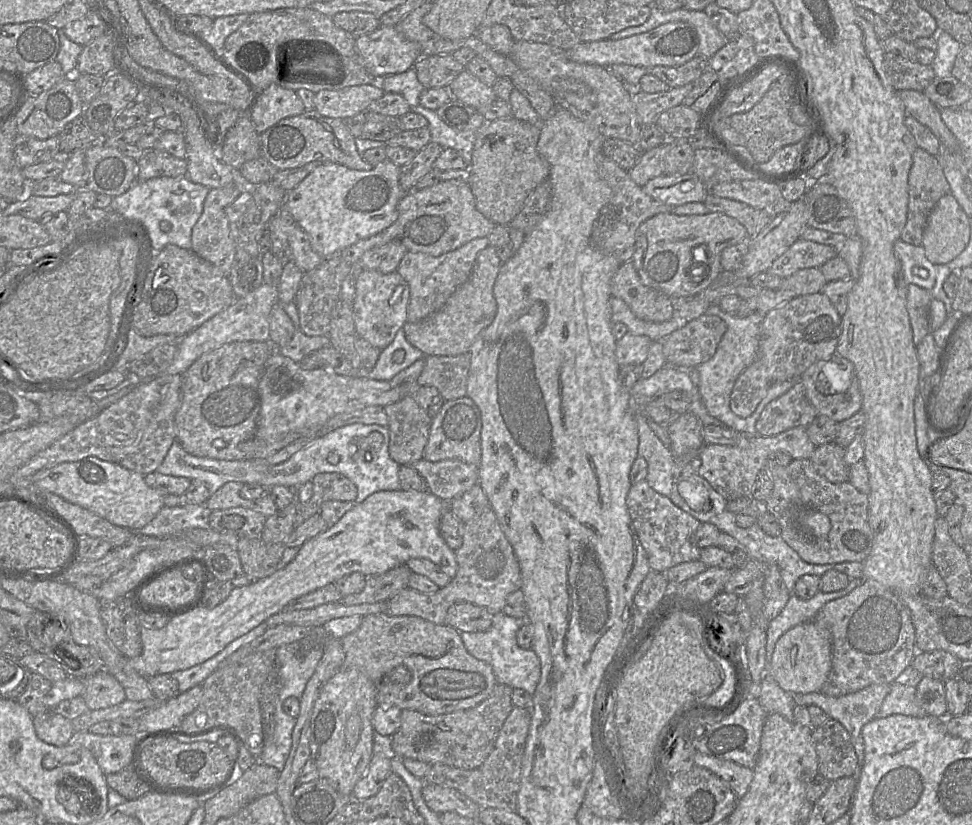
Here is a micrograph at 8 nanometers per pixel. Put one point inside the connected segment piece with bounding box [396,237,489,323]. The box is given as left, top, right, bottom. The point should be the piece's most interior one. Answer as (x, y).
(432, 280)

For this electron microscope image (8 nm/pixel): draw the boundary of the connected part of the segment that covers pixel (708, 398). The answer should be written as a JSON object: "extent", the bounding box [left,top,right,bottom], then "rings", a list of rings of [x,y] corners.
{"extent":[695,304,795,435],"rings":[[[717,304],[710,305],[703,314],[719,316],[727,324],[727,330],[719,342],[715,354],[708,361],[695,367],[695,370],[698,372],[698,389],[701,401],[707,412],[723,423],[724,426],[740,433],[758,435],[756,422],[766,405],[786,393],[793,386],[795,380],[786,380],[771,385],[766,396],[761,400],[750,416],[741,418],[734,414],[730,408],[733,386],[738,376],[753,363],[758,356],[760,327],[765,314],[752,313],[740,318],[735,314],[722,311]]]}

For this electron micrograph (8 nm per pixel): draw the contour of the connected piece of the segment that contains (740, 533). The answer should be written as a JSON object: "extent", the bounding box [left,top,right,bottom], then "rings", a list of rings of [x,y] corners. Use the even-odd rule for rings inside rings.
{"extent":[730,523,863,594],"rings":[[[755,523],[749,528],[733,530],[730,536],[745,546],[749,559],[759,560],[767,565],[776,565],[780,569],[782,580],[791,594],[797,580],[807,574],[822,577],[828,570],[835,569],[846,574],[850,581],[854,578],[863,578],[863,562],[843,562],[825,565],[809,564],[802,560],[798,553],[793,550],[781,536],[772,537],[765,534],[758,523]]]}

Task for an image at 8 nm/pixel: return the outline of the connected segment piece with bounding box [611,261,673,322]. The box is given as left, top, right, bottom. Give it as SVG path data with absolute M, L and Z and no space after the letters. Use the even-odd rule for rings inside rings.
M631 261L621 264L614 275L611 294L614 298L622 299L641 320L664 322L673 315L670 297L645 286Z

